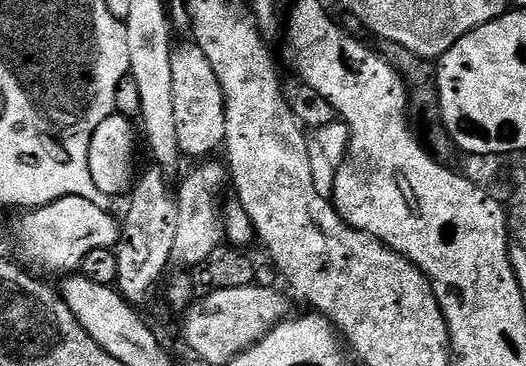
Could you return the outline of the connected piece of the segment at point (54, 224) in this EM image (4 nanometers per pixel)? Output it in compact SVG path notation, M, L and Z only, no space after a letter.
M64 196L47 206L27 209L18 222L18 246L31 262L31 267L69 275L82 265L88 252L109 250L120 241L120 222L113 218L105 205L98 206L83 196Z

